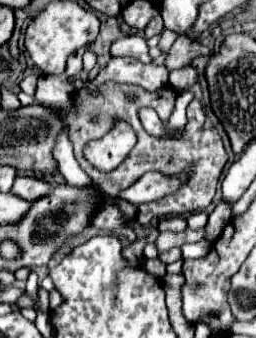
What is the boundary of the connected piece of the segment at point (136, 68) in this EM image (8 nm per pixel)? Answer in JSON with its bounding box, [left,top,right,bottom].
[83,57,169,95]

